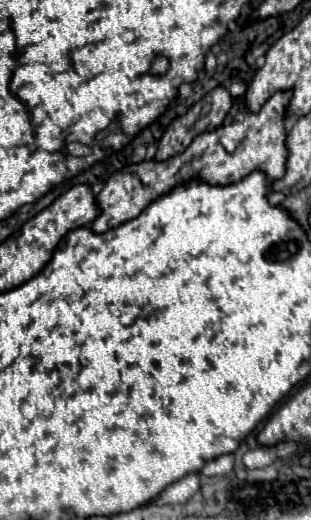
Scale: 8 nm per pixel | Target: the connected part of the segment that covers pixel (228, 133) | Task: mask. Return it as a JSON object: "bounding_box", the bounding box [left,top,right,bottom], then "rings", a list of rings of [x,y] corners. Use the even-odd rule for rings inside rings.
{"bounding_box":[92,90,292,234],"rings":[[[292,90],[276,92],[256,114],[246,114],[244,122],[222,124],[216,130],[198,134],[192,144],[182,152],[164,162],[146,160],[140,164],[132,164],[116,172],[108,178],[104,190],[98,194],[98,204],[102,214],[92,222],[92,230],[96,234],[108,232],[132,218],[136,218],[150,202],[170,192],[174,186],[188,182],[192,178],[200,178],[208,184],[232,184],[242,180],[254,170],[266,172],[270,180],[278,180],[286,174],[288,146],[286,146],[286,110],[292,100]]]}

